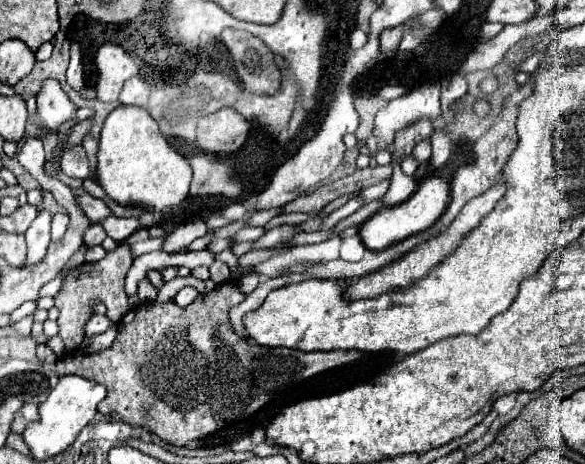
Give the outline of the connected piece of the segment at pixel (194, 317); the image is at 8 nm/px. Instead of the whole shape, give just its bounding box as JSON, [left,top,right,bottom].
[56,281,362,447]

